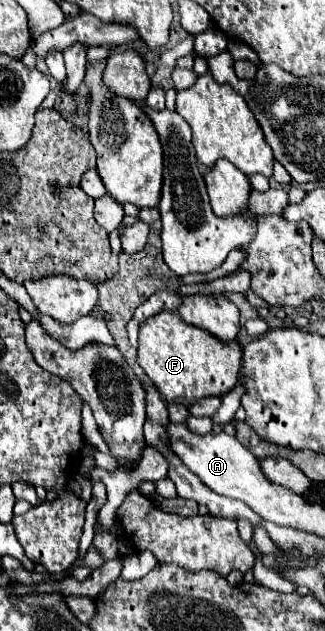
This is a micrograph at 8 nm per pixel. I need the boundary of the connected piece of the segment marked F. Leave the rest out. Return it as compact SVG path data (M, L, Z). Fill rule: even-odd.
M160 311L140 325L138 365L168 403L194 405L204 397L224 397L238 383L242 349L238 343L218 343L206 331L188 327L176 311Z

